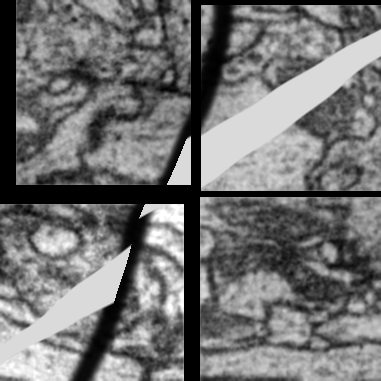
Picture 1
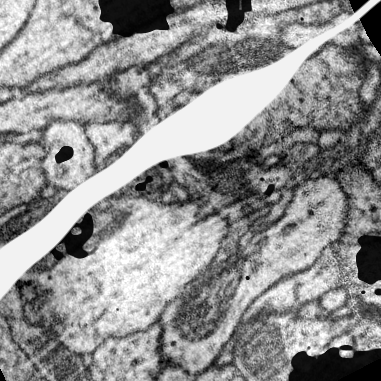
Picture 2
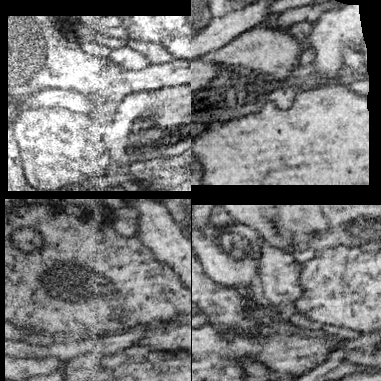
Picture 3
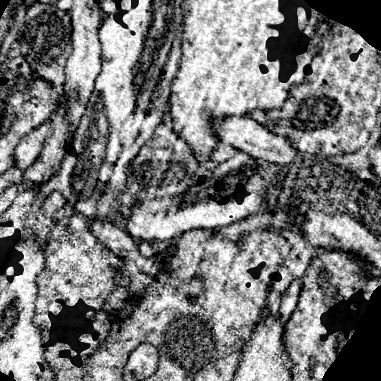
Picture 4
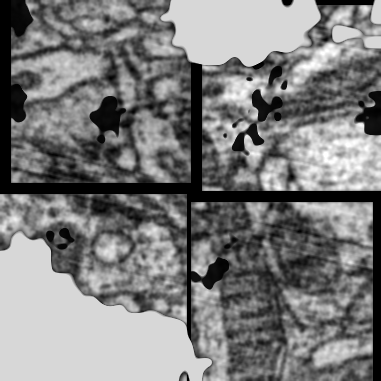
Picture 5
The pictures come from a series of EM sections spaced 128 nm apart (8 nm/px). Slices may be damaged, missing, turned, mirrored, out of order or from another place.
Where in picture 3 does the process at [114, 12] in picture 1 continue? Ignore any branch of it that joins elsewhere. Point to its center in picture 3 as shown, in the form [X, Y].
[126, 58]

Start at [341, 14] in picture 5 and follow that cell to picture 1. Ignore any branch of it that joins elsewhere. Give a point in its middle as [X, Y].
[301, 59]

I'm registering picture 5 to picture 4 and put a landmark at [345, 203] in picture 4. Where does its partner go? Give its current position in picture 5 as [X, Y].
[249, 342]

